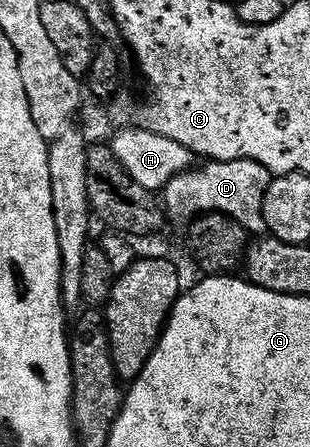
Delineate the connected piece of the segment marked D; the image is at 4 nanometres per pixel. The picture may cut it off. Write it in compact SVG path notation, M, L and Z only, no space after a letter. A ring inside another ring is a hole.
M209 161L205 166L180 173L163 190L163 208L168 220L192 222L206 213L221 213L253 235L266 232L263 199L274 174L254 161Z

